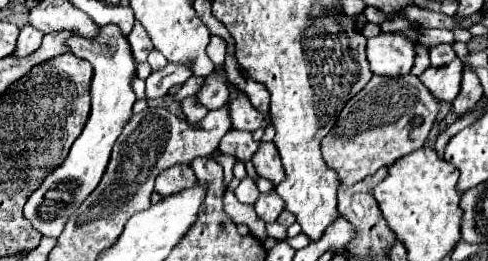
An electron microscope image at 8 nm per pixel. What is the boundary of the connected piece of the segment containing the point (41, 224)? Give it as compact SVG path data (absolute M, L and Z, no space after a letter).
M108 24L100 28L100 34L92 40L70 36L66 40L66 46L70 52L82 60L88 60L94 68L94 80L90 88L92 96L92 110L88 116L88 122L82 130L82 134L76 138L76 142L70 148L68 158L52 170L40 188L28 198L24 204L24 218L30 220L30 224L42 234L50 238L58 238L64 230L68 218L78 210L78 206L88 198L88 194L98 186L108 160L112 146L116 138L122 132L122 126L126 126L128 118L132 116L132 104L136 102L136 96L132 92L132 78L136 76L136 62L132 58L130 44L126 36L120 32L118 26Z

